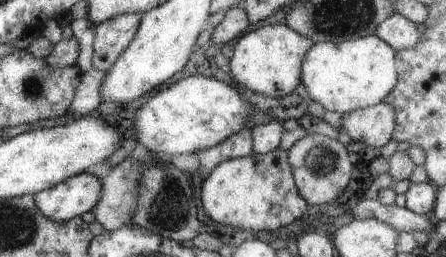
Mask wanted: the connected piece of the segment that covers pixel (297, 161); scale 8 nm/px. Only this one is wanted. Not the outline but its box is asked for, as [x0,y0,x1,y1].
[286,133,354,205]

